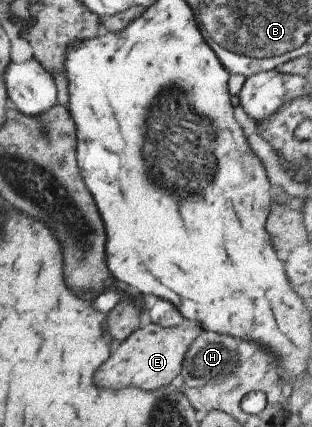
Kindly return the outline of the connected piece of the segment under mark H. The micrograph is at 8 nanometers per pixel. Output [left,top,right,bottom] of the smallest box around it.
[181,332,238,388]

